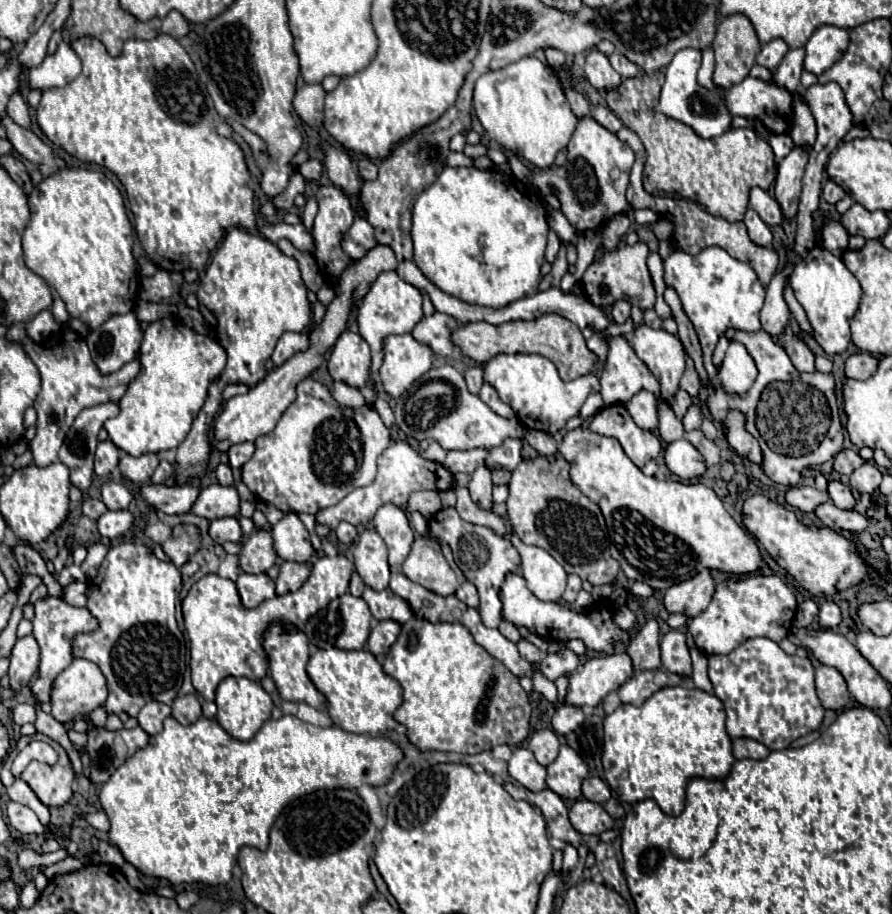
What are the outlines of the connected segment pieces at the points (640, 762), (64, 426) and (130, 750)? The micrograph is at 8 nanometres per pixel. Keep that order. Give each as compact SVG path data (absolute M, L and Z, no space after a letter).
M661 688L641 706L621 704L603 726L603 768L613 794L629 804L651 798L665 814L683 812L689 780L723 780L735 762L731 738L725 732L723 702L699 688Z
M13 324L7 334L7 340L19 342L25 348L25 354L33 360L41 374L41 392L39 398L35 400L35 410L37 410L37 434L29 442L29 450L33 454L35 466L49 466L57 462L57 452L65 440L65 434L75 420L75 416L83 410L89 408L91 404L101 404L101 402L118 402L124 395L129 383L137 376L141 368L139 356L124 365L115 374L103 375L95 368L91 362L91 356L87 352L85 340L73 332L71 328L63 328L57 334L53 334L45 342L33 342L23 324Z
M139 726L133 730L123 728L119 732L93 728L87 742L87 754L91 756L91 782L107 782L127 758L147 744L149 734Z

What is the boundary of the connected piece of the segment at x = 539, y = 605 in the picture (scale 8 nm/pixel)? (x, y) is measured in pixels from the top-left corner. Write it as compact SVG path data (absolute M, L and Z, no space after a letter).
M507 574L507 580L501 588L501 602L503 602L503 618L513 622L517 628L525 626L533 634L545 638L545 640L573 640L579 638L589 650L603 652L603 654L615 654L617 642L629 642L629 632L621 630L615 624L613 610L609 602L597 602L589 612L573 612L569 606L557 604L557 602L543 602L539 600L525 584L525 578L519 574Z

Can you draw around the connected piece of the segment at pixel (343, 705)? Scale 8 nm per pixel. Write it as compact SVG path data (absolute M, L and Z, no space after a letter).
M317 650L307 664L307 674L319 692L329 702L329 716L333 724L355 734L379 734L385 730L395 730L397 722L393 712L401 704L401 684L383 672L383 666L369 650Z

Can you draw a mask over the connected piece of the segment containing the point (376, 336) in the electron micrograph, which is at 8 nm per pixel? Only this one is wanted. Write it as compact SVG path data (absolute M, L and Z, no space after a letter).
M381 272L371 286L369 294L363 298L359 310L357 310L357 324L359 324L359 334L367 340L373 356L373 366L371 372L379 370L379 364L383 362L383 338L389 334L407 334L411 328L423 318L421 312L421 292L419 288L407 284L399 274L395 272Z

